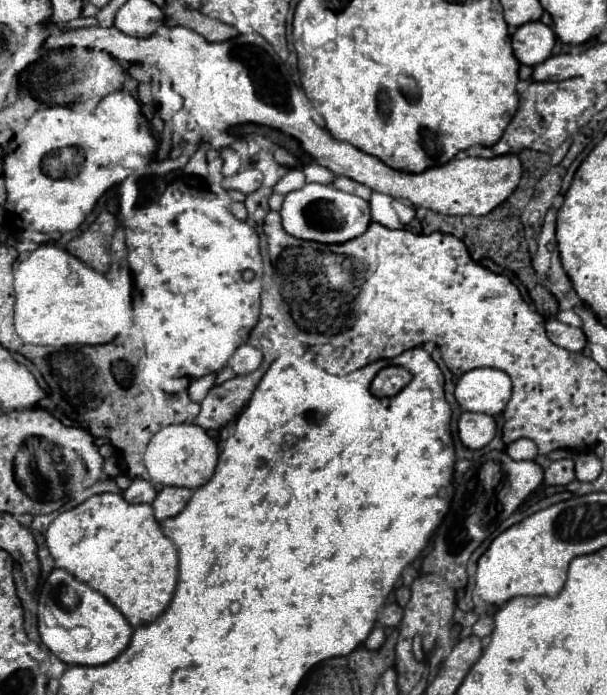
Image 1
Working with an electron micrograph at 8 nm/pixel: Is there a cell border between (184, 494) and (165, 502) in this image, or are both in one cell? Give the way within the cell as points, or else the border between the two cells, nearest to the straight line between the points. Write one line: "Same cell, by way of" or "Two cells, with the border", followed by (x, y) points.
Same cell, by way of (176, 495)

